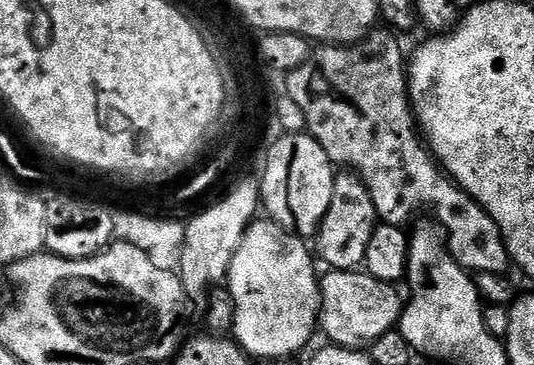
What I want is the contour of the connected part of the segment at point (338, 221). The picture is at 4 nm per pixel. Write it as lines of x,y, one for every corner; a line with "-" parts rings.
355,173
337,174
334,194
330,197
330,209
326,209
326,217
322,217
314,236
314,251
319,262
324,262
328,269
359,268
364,262
366,245
370,245
370,237
376,226
378,220
374,201
370,201
370,193
364,182

